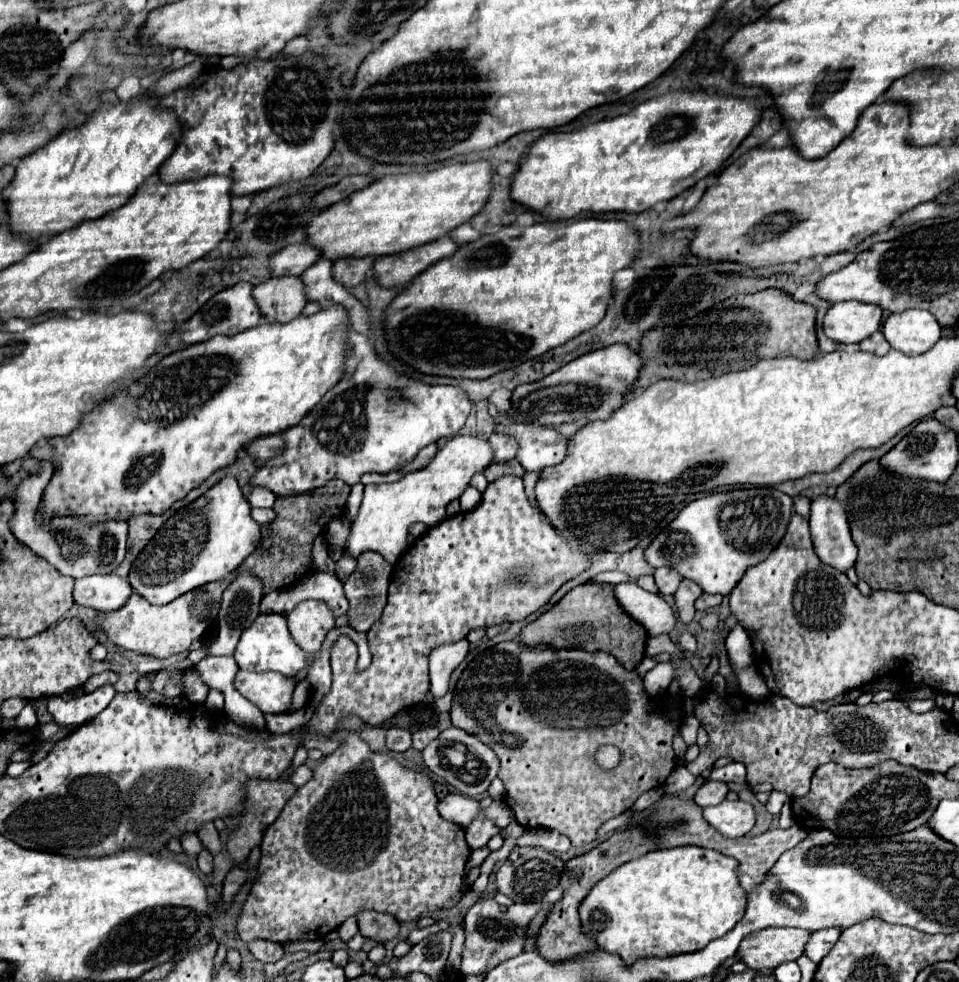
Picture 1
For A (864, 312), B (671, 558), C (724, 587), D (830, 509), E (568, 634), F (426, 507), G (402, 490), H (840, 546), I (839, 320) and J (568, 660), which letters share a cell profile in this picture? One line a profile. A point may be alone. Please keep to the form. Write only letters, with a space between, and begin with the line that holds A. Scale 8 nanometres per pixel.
A I
B C
D H
E
F G
J

